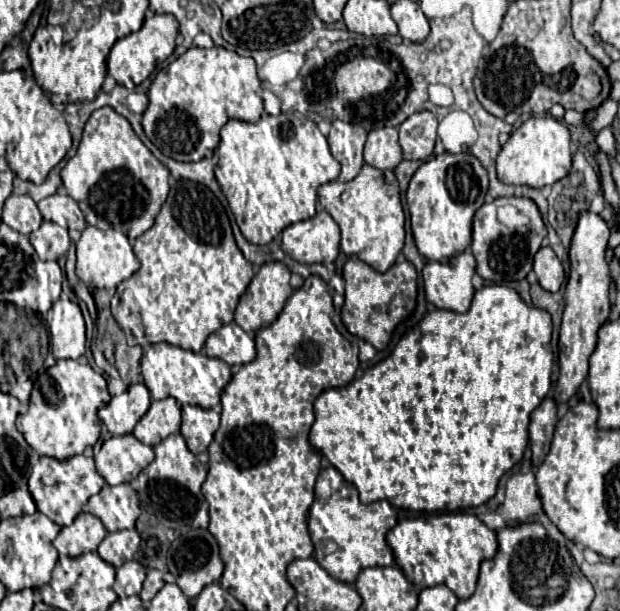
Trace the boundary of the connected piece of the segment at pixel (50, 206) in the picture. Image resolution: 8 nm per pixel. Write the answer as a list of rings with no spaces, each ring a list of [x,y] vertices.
[[[56,192],[56,194],[40,200],[38,202],[38,208],[40,208],[44,220],[48,220],[48,222],[54,222],[54,224],[60,224],[60,226],[68,228],[70,216],[78,216],[78,230],[84,230],[86,228],[86,220],[80,214],[78,204],[68,194]]]

